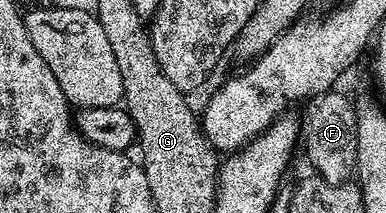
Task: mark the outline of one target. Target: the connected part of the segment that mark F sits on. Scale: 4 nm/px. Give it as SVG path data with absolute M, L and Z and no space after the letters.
M339 90L322 92L305 105L306 117L300 120L300 140L313 171L329 184L347 183L356 172L356 114L354 100Z

